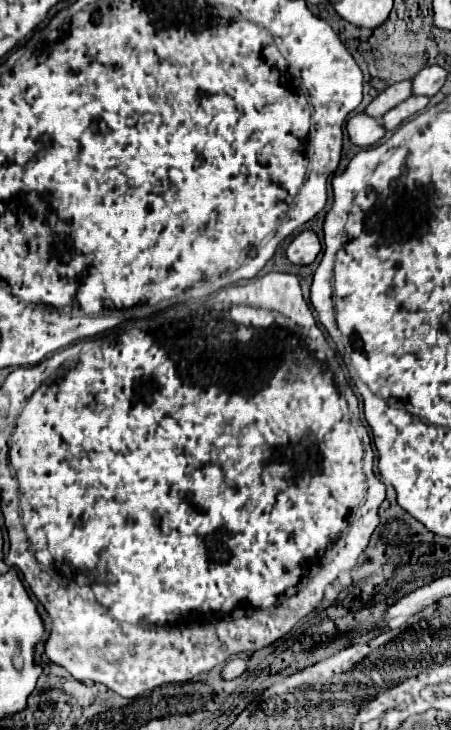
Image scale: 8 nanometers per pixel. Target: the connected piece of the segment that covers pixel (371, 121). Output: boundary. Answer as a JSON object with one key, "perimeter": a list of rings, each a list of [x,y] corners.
{"perimeter":[[[358,113],[352,119],[348,119],[346,129],[348,129],[350,141],[360,147],[370,147],[386,135],[386,129],[384,125],[380,125],[380,119],[368,117],[366,113]]]}

